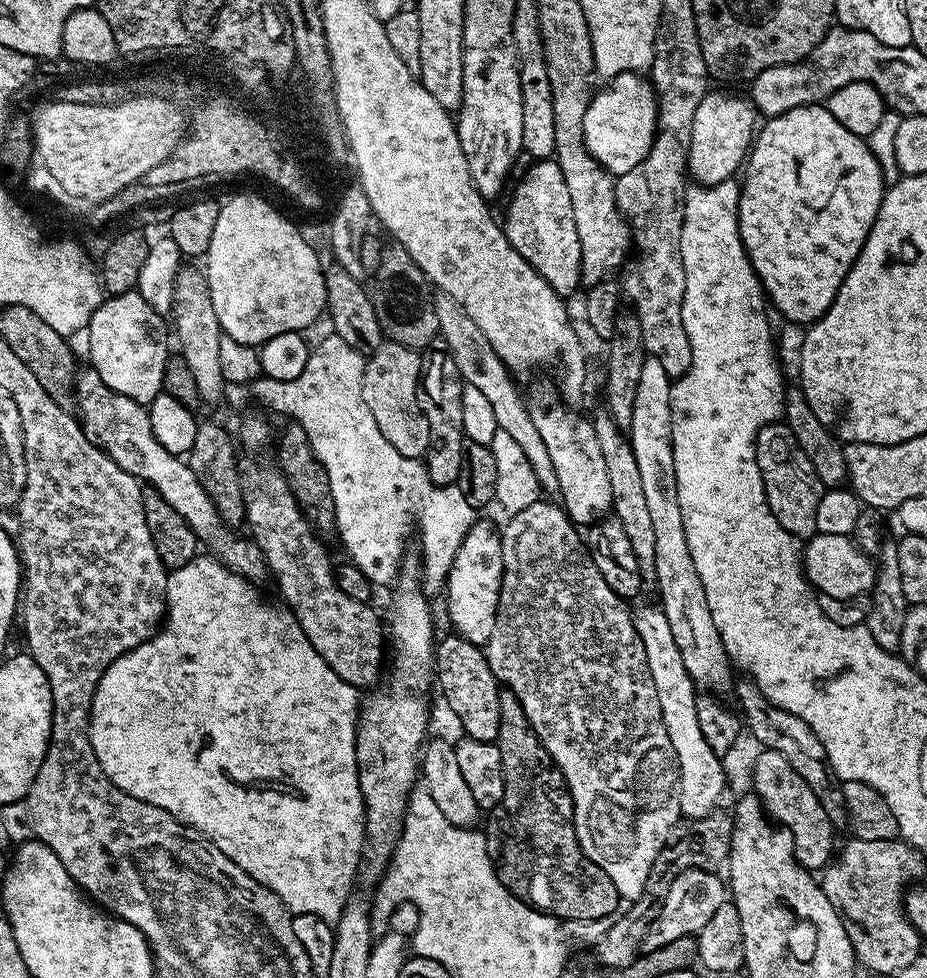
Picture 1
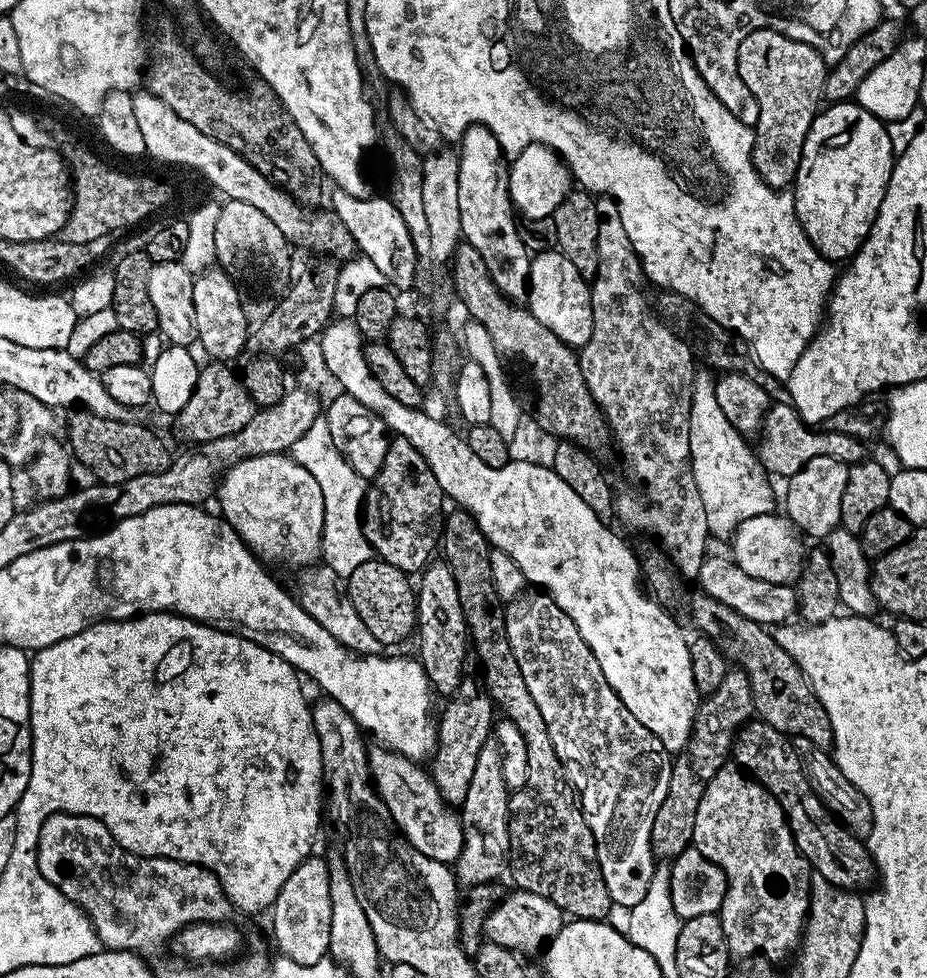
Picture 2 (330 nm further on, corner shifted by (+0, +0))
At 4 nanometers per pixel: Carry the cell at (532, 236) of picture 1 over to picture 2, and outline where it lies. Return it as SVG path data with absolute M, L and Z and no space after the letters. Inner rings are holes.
M558 250L537 252L531 257L528 266L528 287L526 289L526 307L529 312L542 322L542 326L558 334L562 342L566 342L577 350L590 342L590 334L594 334L594 310L592 309L592 289L589 281Z

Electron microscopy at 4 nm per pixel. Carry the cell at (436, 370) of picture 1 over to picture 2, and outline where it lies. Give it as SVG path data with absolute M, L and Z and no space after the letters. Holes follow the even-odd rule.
M392 438L388 441L388 449L386 450L386 462L382 462L382 470L378 470L378 474L371 481L372 489L367 489L366 499L362 509L362 523L364 525L364 537L370 542L371 551L375 553L377 557L381 560L385 560L390 563L391 566L396 566L398 570L407 574L416 574L421 570L428 567L430 561L433 559L434 553L432 551L437 551L438 545L442 540L442 525L446 515L446 497L443 490L438 486L438 478L434 478L434 474L430 470L430 466L426 462L426 458L422 458L422 454L418 454L418 450L414 450L414 446L410 446L410 442L399 438Z

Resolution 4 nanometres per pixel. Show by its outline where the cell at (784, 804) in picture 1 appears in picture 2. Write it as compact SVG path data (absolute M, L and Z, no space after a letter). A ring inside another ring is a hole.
M739 766L720 768L718 774L714 774L714 778L710 778L710 782L706 786L706 794L702 794L702 802L698 802L698 818L694 818L694 834L692 835L691 847L697 848L703 856L710 858L710 862L714 862L726 874L728 889L718 915L722 922L722 934L726 934L726 946L728 947L729 957L760 955L756 957L763 958L768 962L777 962L776 960L784 960L789 955L789 959L799 949L800 937L804 935L810 895L810 869L807 858L796 848L794 838L790 834L788 819L785 818L782 806L778 806L776 799L760 783L753 780L743 768Z

